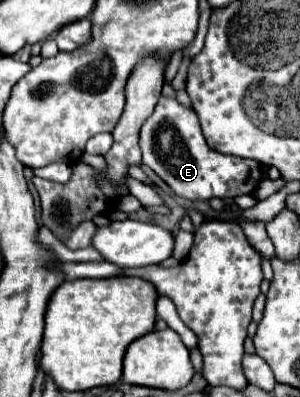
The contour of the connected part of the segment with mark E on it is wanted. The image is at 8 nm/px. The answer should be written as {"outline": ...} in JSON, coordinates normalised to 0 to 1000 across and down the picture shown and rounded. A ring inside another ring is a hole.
{"outline":[[[530,247],[517,282],[470,317],[463,368],[477,383],[477,413],[497,418],[543,458],[557,458],[590,494],[637,509],[837,489],[843,474],[830,469],[830,453],[843,428],[857,438],[850,474],[870,458],[870,413],[857,403],[750,393],[703,378],[670,338],[657,287],[637,272],[597,262],[583,247]]]}

